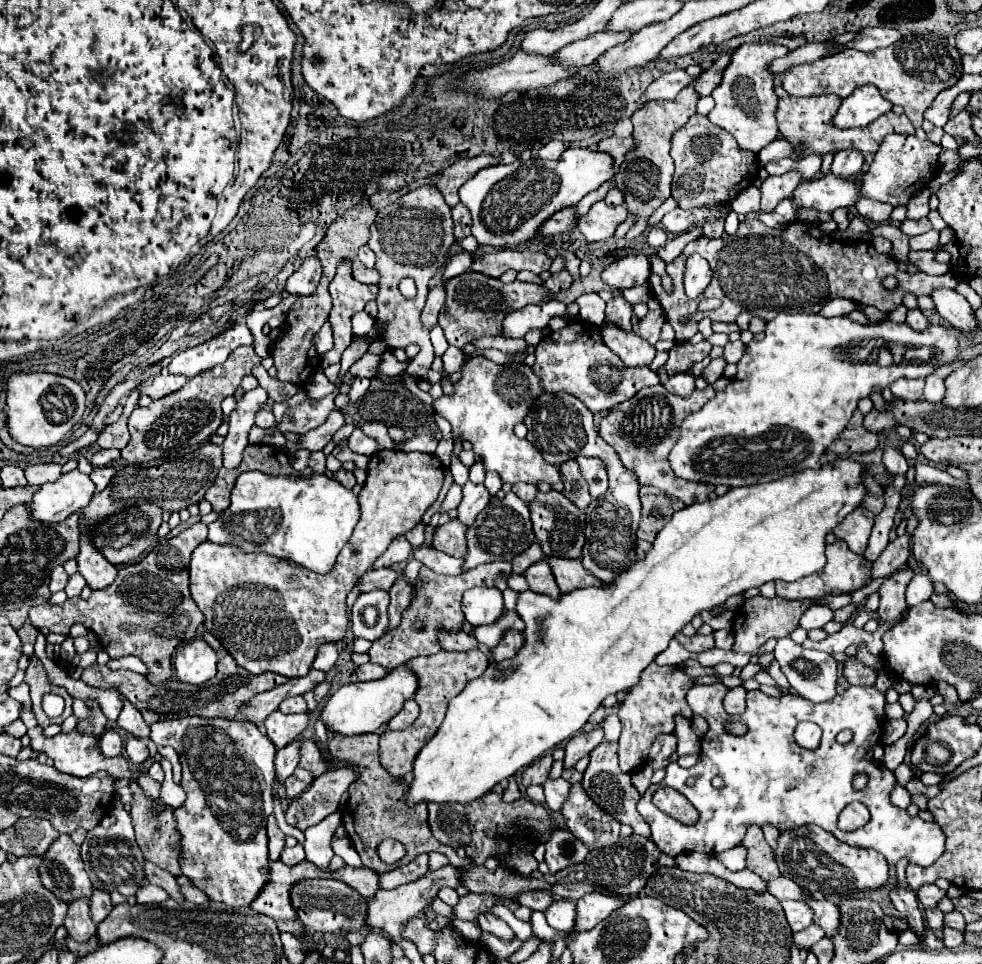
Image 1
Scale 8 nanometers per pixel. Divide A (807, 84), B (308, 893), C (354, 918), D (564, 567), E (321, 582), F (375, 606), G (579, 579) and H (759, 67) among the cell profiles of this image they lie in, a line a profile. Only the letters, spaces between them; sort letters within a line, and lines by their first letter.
A
B C
D G
E
F
H

